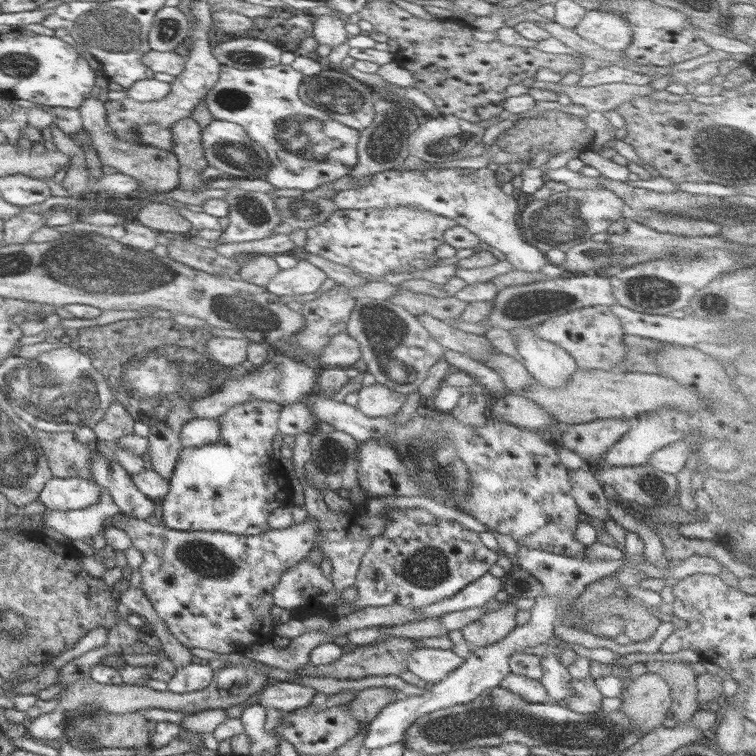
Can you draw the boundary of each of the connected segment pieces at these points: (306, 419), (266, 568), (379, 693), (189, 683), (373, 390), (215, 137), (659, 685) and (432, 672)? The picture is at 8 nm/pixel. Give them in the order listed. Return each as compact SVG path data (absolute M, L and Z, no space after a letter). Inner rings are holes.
M305 401L280 407L277 420L278 432L283 436L295 436L316 430L317 420L311 416Z
M124 515L113 519L109 525L125 531L132 541L132 548L141 554L142 564L138 567L141 588L166 630L187 648L203 648L215 654L245 654L252 644L271 642L275 625L270 618L270 609L281 574L307 558L320 534L317 523L309 517L301 523L293 523L281 530L267 529L256 536L171 530L163 524L152 525L145 519Z
M365 688L356 692L356 698L345 704L351 717L360 723L371 721L373 716L390 702L396 701L400 697L399 692L390 688Z
M187 663L176 670L175 675L167 682L166 691L174 694L184 694L203 690L214 679L209 665Z
M377 383L360 387L355 408L368 417L393 417L402 406L406 395L397 394Z
M213 120L200 133L200 146L203 148L204 159L207 160L208 165L220 170L222 177L239 178L241 180L253 180L253 178L266 180L271 162L267 159L265 152L255 142L252 142L238 125Z
M649 672L642 674L619 696L621 706L617 710L629 717L633 729L637 729L641 736L661 725L670 710L670 690L657 675Z
M417 647L407 655L405 668L420 680L432 685L448 677L448 673L455 671L463 661L451 649Z

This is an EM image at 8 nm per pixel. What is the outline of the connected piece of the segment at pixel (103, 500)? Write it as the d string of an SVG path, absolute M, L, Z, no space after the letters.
M107 489L101 490L99 501L83 510L46 509L42 530L61 537L66 541L82 540L96 535L103 529L102 522L107 516L119 513L117 505L109 496Z

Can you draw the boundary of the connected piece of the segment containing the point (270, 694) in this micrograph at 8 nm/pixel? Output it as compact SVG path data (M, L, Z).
M277 680L270 681L262 690L261 694L257 696L256 703L261 705L264 709L274 708L275 711L279 710L282 713L290 713L295 709L303 708L311 704L311 701L317 692L314 687L311 688L307 685L306 681L304 686L296 684L295 682L280 682Z

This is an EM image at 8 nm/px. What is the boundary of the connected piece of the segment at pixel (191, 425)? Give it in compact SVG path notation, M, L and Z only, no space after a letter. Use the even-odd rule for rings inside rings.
M197 417L185 422L178 436L181 446L190 449L201 445L213 445L217 438L219 438L217 419Z

